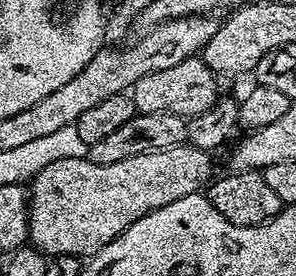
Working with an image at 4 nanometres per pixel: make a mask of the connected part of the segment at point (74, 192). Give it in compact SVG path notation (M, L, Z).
M183 144L176 148L164 148L160 152L144 152L144 156L132 156L132 160L120 160L116 164L92 164L89 157L69 158L68 160L55 160L54 163L48 164L48 168L40 168L40 172L28 183L28 213L30 216L30 233L28 235L29 245L41 254L53 256L55 254L71 254L77 258L85 259L87 256L93 256L98 251L103 250L116 236L120 236L140 216L148 216L156 208L164 208L164 204L172 204L172 200L180 200L184 196L192 196L199 192L205 191L209 187L212 179L215 177L214 162L211 151L201 150L189 144Z

